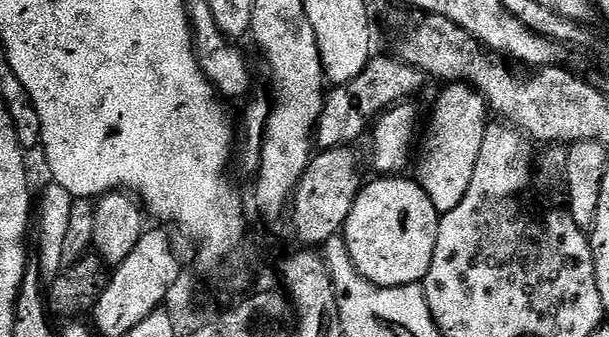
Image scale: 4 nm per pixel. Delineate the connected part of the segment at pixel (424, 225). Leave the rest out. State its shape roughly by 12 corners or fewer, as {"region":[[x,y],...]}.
{"region":[[406,176],[367,181],[344,227],[375,286],[425,279],[440,213]]}

